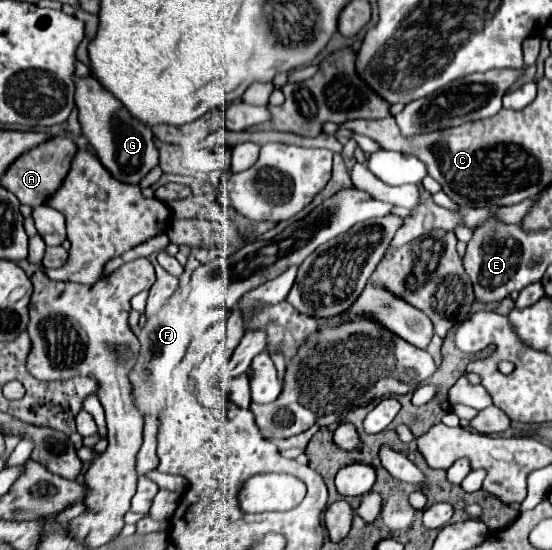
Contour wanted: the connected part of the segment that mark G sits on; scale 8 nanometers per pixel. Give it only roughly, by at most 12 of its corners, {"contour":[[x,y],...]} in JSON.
{"contour":[[73,75],[83,135],[115,179],[159,163],[151,129],[91,75]]}

